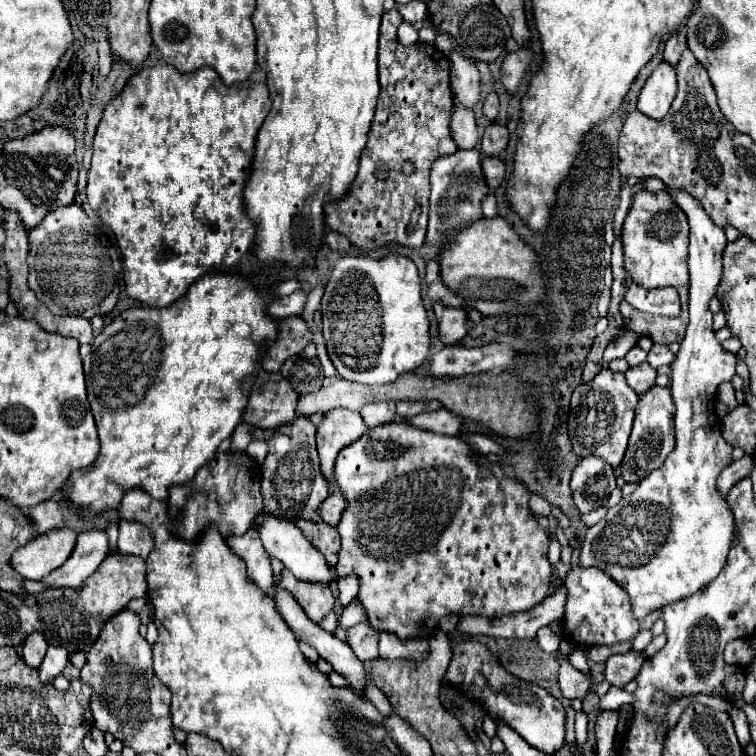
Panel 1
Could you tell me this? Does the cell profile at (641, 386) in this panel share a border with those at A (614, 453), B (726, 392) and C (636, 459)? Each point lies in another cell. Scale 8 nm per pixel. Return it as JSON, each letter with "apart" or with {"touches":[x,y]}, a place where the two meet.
{"A":{"touches":[629,384]},"B":"apart","C":{"touches":[647,390]}}

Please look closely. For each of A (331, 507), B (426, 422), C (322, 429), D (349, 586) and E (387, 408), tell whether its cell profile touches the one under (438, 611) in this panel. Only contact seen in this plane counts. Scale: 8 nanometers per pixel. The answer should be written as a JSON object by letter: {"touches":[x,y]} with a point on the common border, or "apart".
{"A":{"touches":[344,502]},"B":{"touches":[429,431]},"C":{"touches":[339,452]},"D":{"touches":[356,582]},"E":{"touches":[381,424]}}

